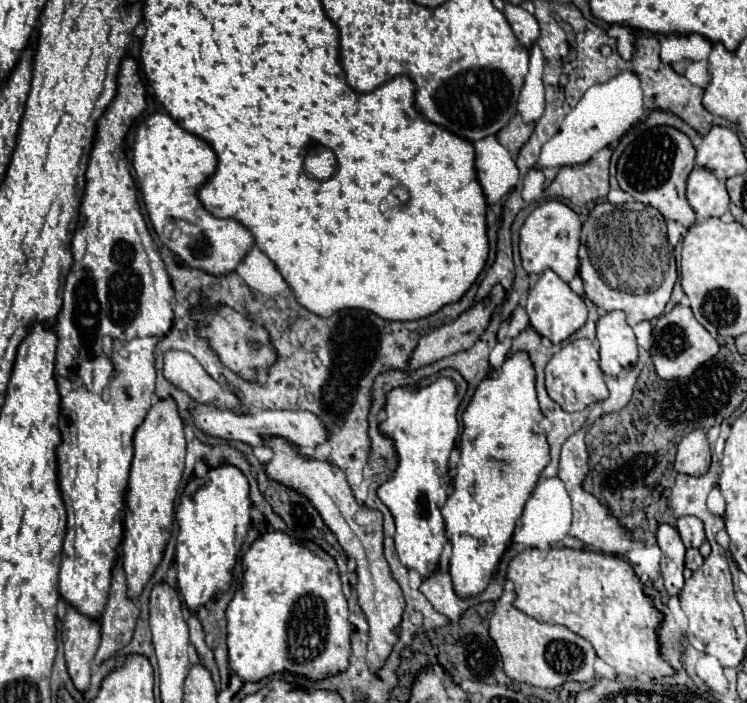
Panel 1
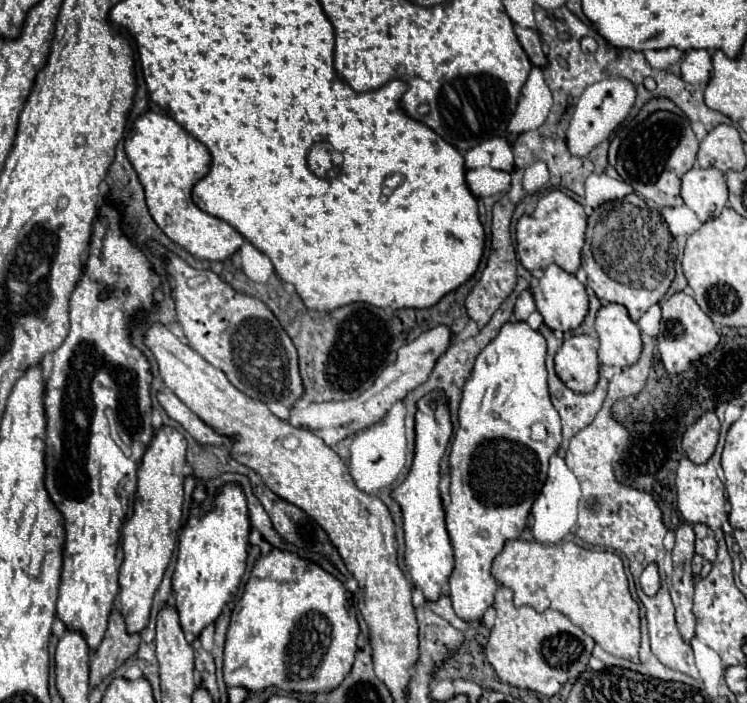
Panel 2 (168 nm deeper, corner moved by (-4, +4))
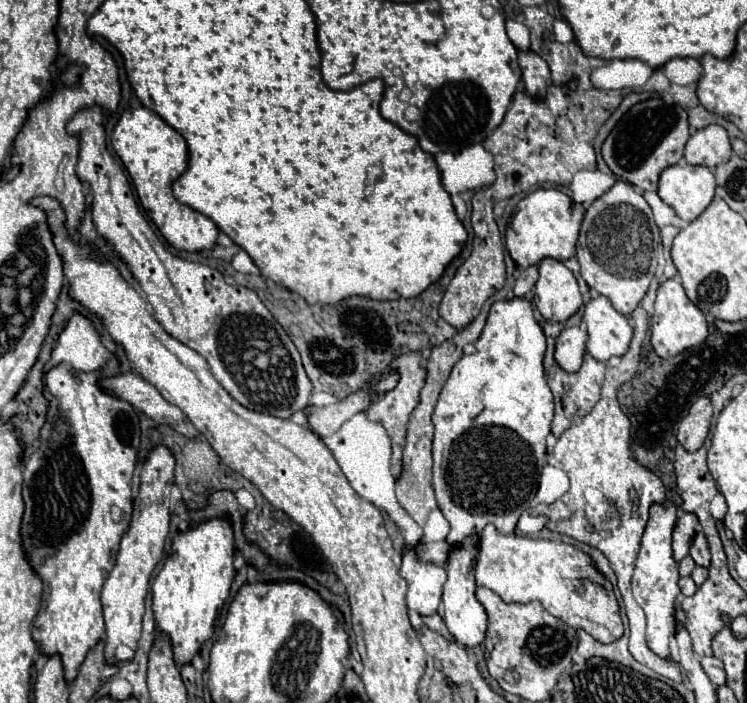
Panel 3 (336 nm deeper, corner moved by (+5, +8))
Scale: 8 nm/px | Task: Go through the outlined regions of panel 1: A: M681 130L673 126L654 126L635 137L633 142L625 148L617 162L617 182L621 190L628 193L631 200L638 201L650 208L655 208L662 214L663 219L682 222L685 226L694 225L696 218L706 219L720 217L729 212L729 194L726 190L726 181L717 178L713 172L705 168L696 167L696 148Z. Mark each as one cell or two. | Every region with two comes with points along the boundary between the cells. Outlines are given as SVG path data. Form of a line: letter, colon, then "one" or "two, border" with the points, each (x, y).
A: two, border (695, 167), (688, 173), (686, 178), (685, 196), (697, 217)

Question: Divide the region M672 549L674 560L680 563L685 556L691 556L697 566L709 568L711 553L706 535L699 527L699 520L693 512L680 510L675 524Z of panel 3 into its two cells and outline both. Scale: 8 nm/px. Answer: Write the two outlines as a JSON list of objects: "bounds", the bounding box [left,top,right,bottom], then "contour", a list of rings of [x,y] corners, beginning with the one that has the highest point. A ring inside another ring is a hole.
[{"bounds":[672,510,699,563],"contour":[[[680,510],[672,539],[673,555],[676,562],[680,563],[685,556],[689,556],[693,538],[699,528],[699,520],[696,514]]]},{"bounds":[689,529,711,568],"contour":[[[697,529],[697,533],[692,541],[689,556],[694,559],[697,566],[702,568],[709,568],[711,564],[711,553],[709,550],[706,535],[702,533],[701,529]]]}]

